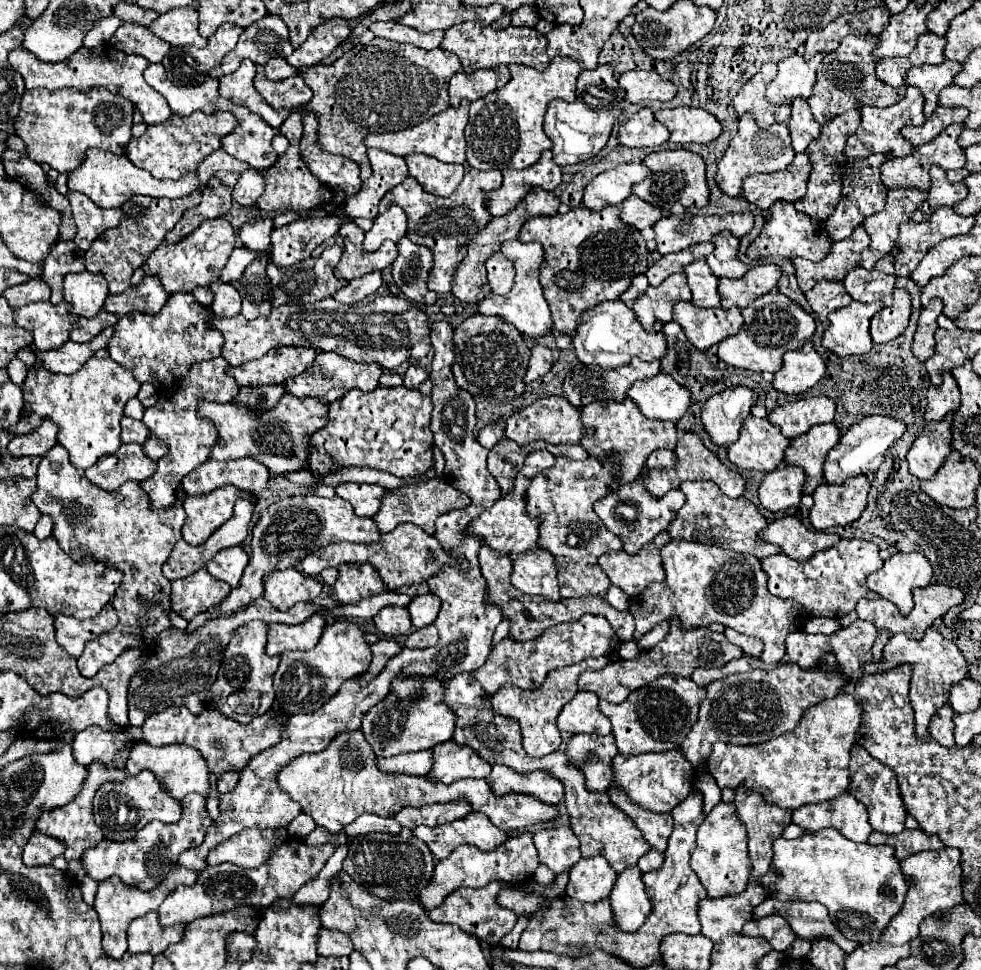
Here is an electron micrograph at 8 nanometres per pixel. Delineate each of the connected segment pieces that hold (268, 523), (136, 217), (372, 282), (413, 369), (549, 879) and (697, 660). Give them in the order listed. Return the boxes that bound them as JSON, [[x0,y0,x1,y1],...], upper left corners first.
[[187,494,379,632],[85,190,201,294],[333,272,383,304],[403,364,429,388],[533,864,555,886],[579,620,743,704]]

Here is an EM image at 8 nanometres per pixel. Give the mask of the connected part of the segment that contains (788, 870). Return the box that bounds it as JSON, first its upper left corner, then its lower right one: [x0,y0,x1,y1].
[759,828,909,944]

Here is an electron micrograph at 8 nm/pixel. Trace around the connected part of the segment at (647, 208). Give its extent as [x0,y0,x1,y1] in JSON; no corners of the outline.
[619,194,663,230]

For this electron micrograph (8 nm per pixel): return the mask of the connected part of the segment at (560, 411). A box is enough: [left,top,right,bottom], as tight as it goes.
[505,396,587,446]

